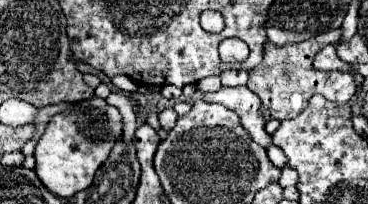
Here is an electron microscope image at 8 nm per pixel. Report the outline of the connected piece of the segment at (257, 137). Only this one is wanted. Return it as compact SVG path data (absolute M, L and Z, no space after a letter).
M222 87L216 93L206 93L204 95L206 103L220 103L240 115L242 125L250 133L250 137L264 149L272 145L272 135L266 133L264 125L266 119L260 113L260 99L256 93L252 93L248 87Z

